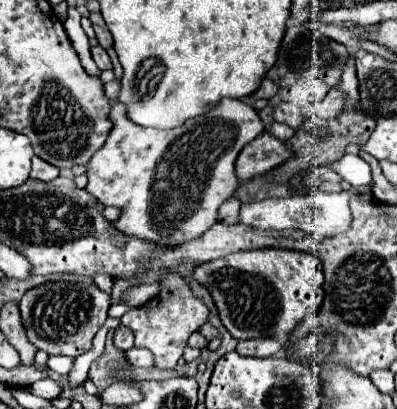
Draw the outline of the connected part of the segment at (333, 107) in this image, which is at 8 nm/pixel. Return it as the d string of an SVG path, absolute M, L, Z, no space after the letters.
M329 89L327 97L321 101L321 103L309 103L305 105L301 111L303 111L303 117L309 119L309 117L321 117L321 119L331 119L335 117L341 109L343 109L343 101L345 101L345 95L337 89Z

